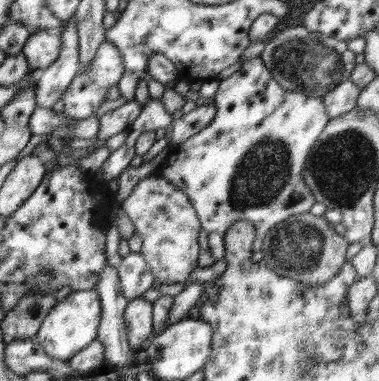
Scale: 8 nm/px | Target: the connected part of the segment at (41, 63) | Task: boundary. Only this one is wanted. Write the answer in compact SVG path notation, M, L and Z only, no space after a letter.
M39 29L30 34L23 46L22 54L26 57L31 70L40 71L49 67L60 54L61 37L59 30Z

